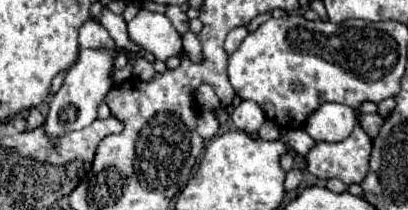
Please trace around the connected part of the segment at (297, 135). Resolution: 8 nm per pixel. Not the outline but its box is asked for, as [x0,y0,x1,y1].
[286,128,316,158]

